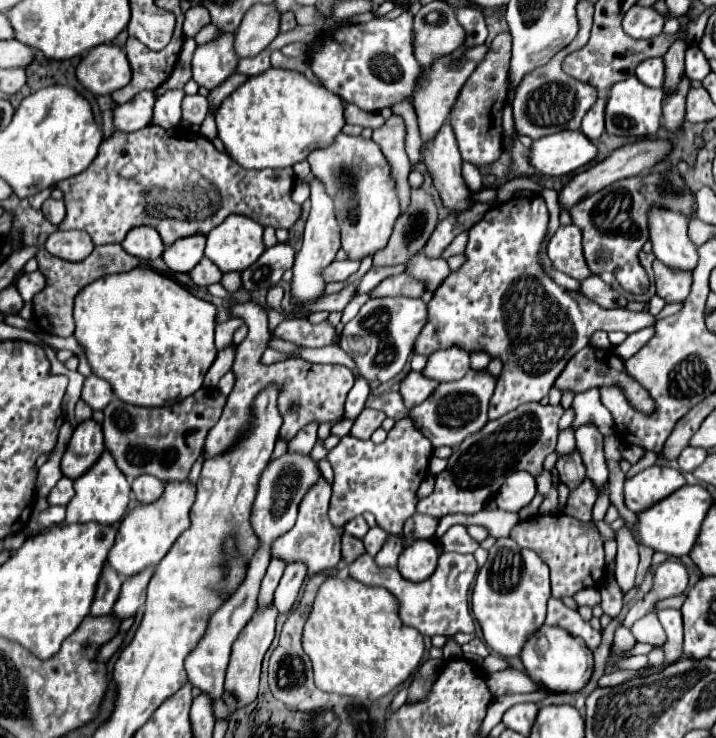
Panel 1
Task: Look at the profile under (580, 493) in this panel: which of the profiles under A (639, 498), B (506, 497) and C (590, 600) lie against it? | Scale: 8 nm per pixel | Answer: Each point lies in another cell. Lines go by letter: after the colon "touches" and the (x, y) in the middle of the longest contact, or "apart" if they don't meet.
A: apart
B: apart
C: apart

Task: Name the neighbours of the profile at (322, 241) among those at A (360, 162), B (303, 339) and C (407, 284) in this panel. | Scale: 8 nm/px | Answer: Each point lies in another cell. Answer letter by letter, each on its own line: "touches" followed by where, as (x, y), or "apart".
A: touches (333, 207)
B: touches (298, 318)
C: apart

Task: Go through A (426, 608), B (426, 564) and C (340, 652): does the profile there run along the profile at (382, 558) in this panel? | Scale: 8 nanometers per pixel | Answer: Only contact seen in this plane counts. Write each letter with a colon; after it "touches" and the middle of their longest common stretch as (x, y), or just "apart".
A: touches (380, 565)
B: touches (400, 554)
C: apart

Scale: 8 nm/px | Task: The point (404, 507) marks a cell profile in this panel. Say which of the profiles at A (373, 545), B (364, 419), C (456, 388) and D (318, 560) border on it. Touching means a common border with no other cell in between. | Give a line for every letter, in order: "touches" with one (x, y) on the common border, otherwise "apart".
A: touches (381, 528)
B: touches (358, 438)
C: touches (421, 433)
D: touches (328, 509)

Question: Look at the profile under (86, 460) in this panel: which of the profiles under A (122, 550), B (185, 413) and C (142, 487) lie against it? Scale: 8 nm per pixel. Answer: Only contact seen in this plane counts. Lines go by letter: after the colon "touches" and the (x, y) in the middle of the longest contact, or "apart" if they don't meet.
A: apart
B: touches (103, 436)
C: apart

